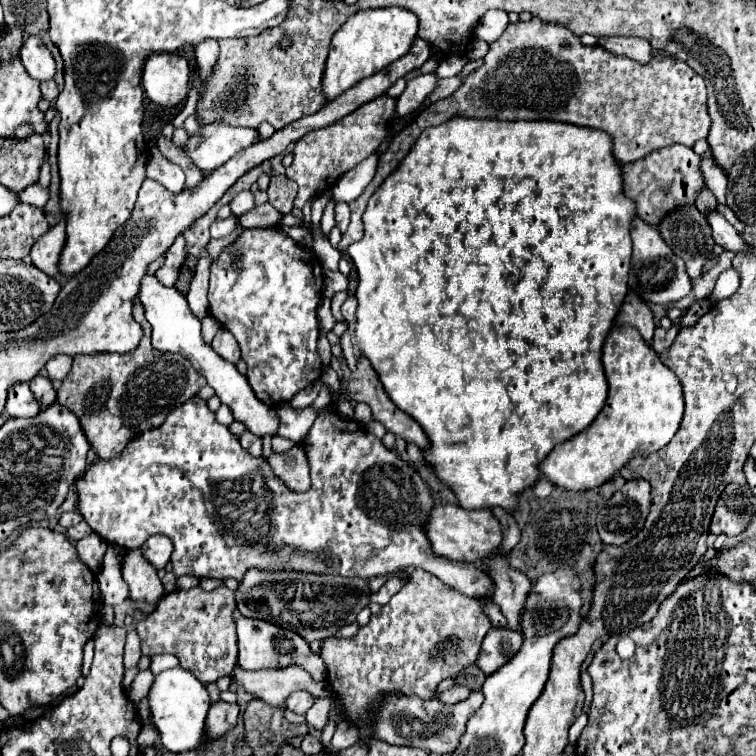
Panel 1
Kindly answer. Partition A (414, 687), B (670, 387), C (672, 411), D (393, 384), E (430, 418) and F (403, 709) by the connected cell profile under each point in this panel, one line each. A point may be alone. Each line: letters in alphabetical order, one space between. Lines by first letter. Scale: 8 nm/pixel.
A
B C
D E
F

